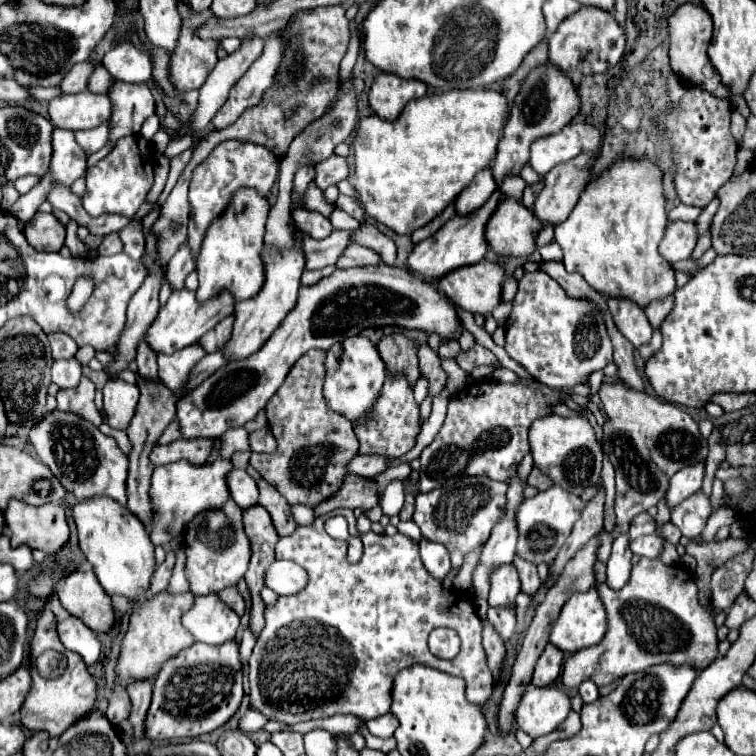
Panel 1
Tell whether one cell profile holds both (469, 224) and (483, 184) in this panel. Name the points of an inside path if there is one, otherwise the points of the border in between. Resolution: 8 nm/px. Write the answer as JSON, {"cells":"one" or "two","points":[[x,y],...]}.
{"cells":"two","points":[[456,213],[465,215],[466,213],[474,212],[489,200],[495,190],[499,189]]}

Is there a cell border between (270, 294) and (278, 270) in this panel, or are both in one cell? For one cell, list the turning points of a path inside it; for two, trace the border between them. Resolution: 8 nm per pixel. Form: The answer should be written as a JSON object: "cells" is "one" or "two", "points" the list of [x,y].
{"cells":"one","points":[[273,282]]}

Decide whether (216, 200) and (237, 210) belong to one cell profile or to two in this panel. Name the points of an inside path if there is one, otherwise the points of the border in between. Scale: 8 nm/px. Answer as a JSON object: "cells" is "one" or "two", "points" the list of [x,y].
{"cells":"two","points":[[196,257],[198,257],[209,224],[221,212],[227,209],[233,194],[239,188],[253,187],[259,191],[260,195],[266,197]]}

